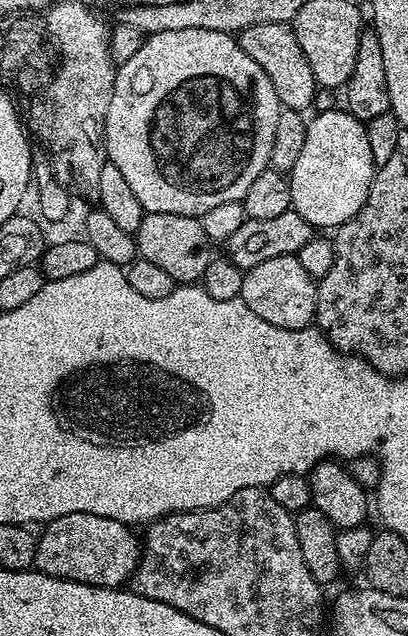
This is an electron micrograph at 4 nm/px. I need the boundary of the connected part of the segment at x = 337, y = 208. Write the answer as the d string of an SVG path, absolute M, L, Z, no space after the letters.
M346 110L340 112L323 112L320 116L311 116L307 125L307 133L305 134L305 147L301 149L301 158L297 158L297 162L291 168L289 179L291 181L291 208L301 214L301 218L305 218L312 226L319 230L327 230L323 228L338 229L340 224L344 224L346 220L351 220L361 210L361 206L367 200L367 192L371 189L371 178L377 171L377 165L373 162L371 151L369 150L369 138L367 137L367 129L364 121L359 120L356 116L352 116Z

